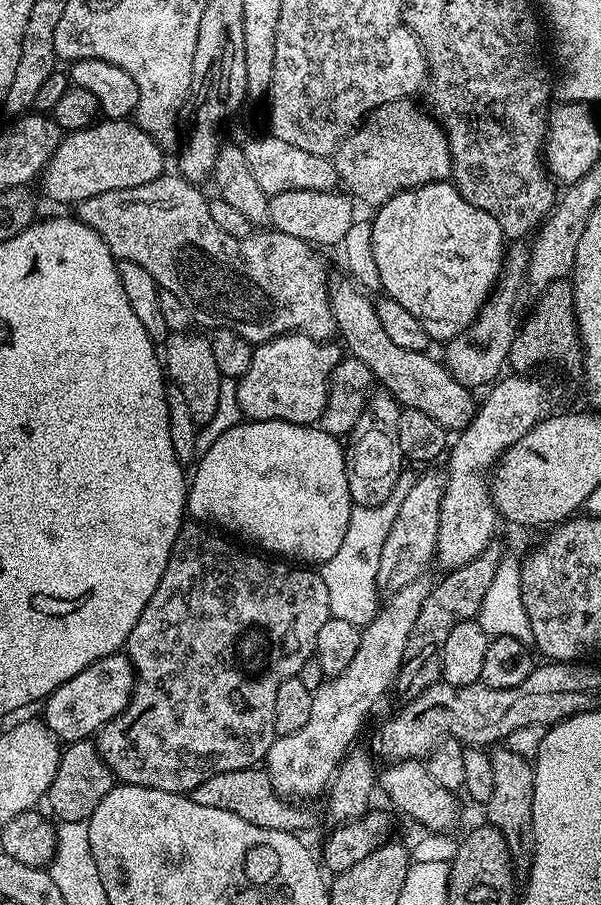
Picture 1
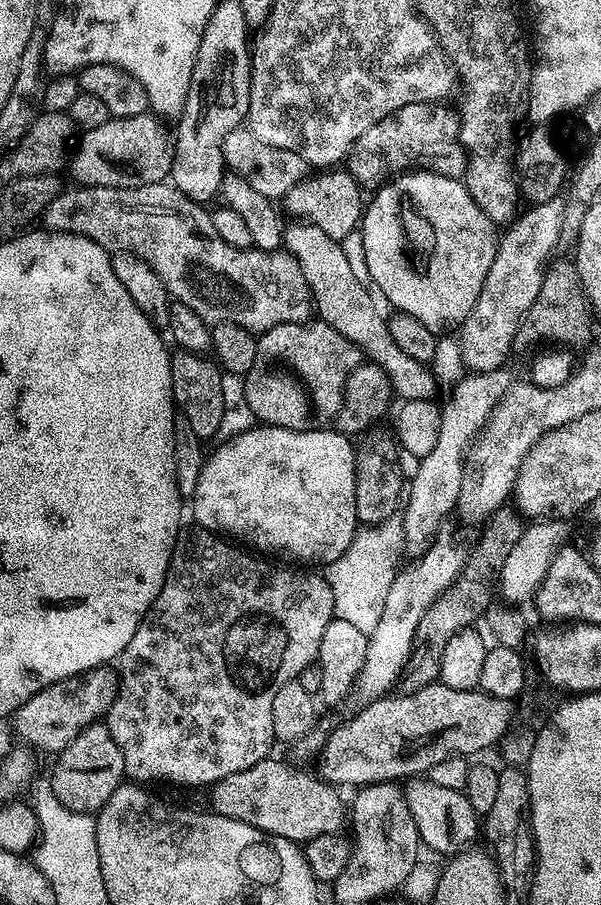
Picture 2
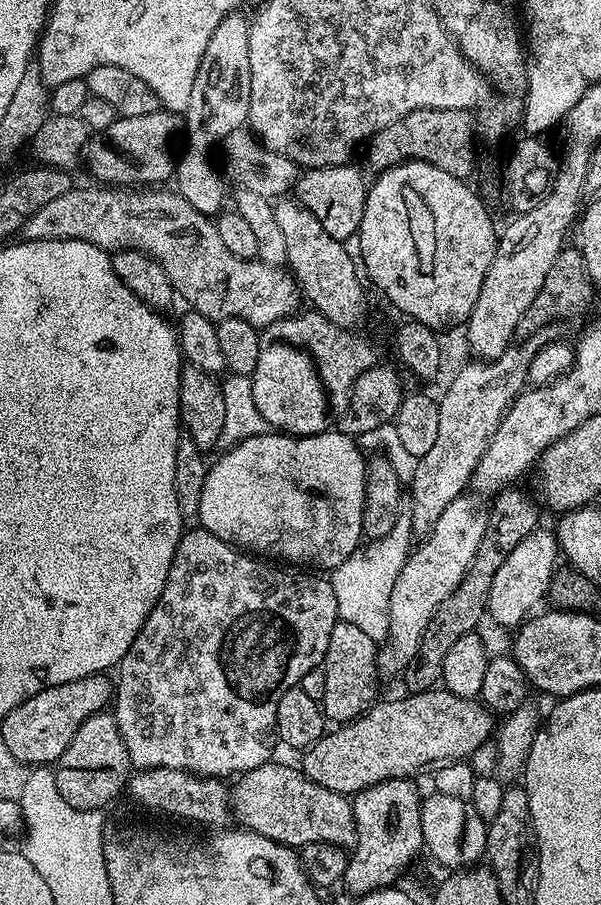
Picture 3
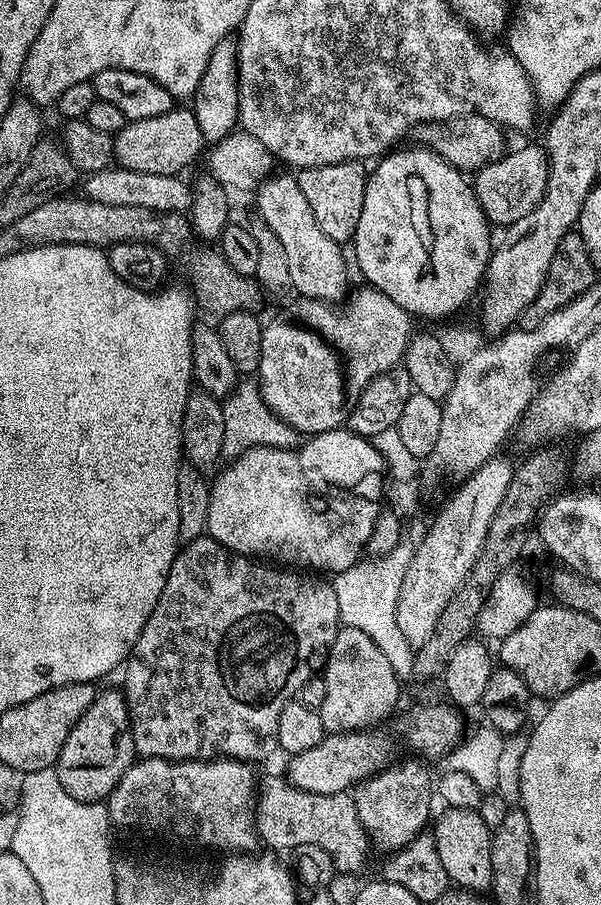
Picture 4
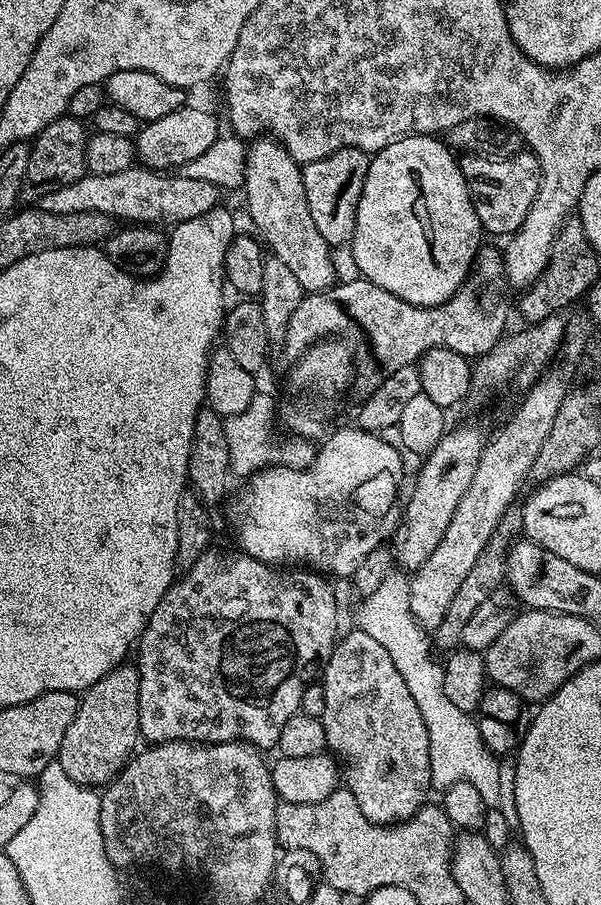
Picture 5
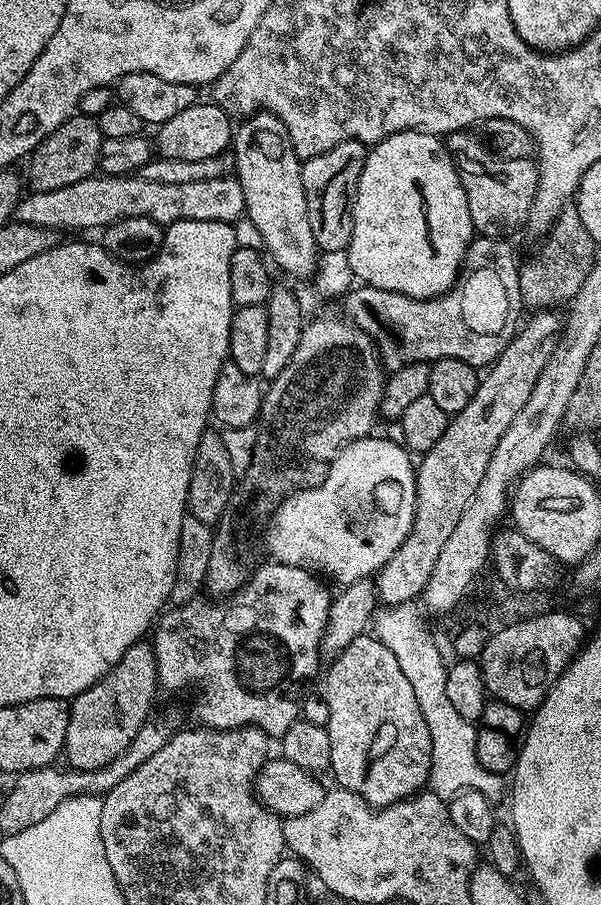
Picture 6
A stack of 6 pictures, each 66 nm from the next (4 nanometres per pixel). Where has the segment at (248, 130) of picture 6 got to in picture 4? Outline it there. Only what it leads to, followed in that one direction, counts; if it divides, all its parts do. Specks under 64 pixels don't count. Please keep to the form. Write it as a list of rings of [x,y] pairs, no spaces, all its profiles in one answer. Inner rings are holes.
[[[269,175],[260,181],[259,188],[254,192],[256,208],[260,211],[259,219],[266,226],[270,226],[270,230],[274,230],[274,235],[278,237],[278,242],[282,242],[290,269],[290,282],[303,299],[343,301],[349,295],[350,273],[344,265],[341,245],[334,238],[330,238],[330,234],[322,230],[322,226],[318,226],[318,218],[314,218],[314,210],[310,210],[310,202],[306,202],[302,186],[298,186],[295,175],[288,175]]]

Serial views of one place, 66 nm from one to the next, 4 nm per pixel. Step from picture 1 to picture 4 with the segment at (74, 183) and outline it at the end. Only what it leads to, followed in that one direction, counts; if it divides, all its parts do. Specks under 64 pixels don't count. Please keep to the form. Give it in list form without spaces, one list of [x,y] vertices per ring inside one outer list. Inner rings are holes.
[[[172,107],[166,114],[158,114],[158,118],[142,118],[129,120],[121,132],[112,137],[112,150],[119,167],[126,170],[142,170],[142,174],[166,174],[180,176],[183,168],[188,168],[205,151],[206,141],[202,130],[198,130],[198,118],[191,107]]]

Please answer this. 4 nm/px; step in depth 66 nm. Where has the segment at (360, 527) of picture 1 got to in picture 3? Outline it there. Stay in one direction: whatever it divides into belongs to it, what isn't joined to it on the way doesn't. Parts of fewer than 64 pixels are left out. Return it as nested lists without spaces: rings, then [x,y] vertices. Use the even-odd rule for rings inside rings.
[[[401,514],[394,526],[384,536],[376,540],[369,539],[361,543],[342,566],[331,569],[330,579],[334,598],[338,598],[338,617],[343,623],[358,626],[365,634],[377,642],[383,641],[388,634],[390,616],[390,594],[394,591],[394,582],[402,574],[402,566],[413,551],[414,533],[411,515]]]

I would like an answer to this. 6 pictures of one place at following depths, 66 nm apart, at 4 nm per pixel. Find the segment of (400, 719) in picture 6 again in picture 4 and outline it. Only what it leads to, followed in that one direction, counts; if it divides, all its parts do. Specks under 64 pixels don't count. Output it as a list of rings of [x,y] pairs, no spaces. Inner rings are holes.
[[[341,627],[328,651],[328,660],[324,663],[322,675],[326,682],[326,698],[322,698],[322,706],[318,711],[325,733],[375,729],[400,704],[401,677],[394,666],[390,666],[386,654],[382,654],[382,650],[378,650],[377,644],[366,634],[362,634],[362,630]],[[419,759],[404,760],[400,765],[383,768],[377,776],[371,776],[369,780],[364,780],[357,784],[351,793],[352,801],[356,804],[358,818],[362,826],[368,831],[371,843],[376,844],[384,851],[384,854],[399,852],[405,848],[415,836],[421,835],[428,824],[428,815],[432,812],[432,796],[434,800],[434,776],[428,773],[429,765]]]

